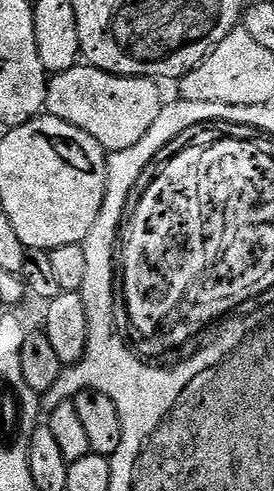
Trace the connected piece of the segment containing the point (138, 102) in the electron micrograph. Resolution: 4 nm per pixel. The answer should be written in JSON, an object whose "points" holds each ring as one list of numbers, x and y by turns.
{"points":[[79,63,49,78,45,112,92,135,107,154,124,151,135,146,156,123,164,104,158,85,149,77,121,77,89,63]]}

